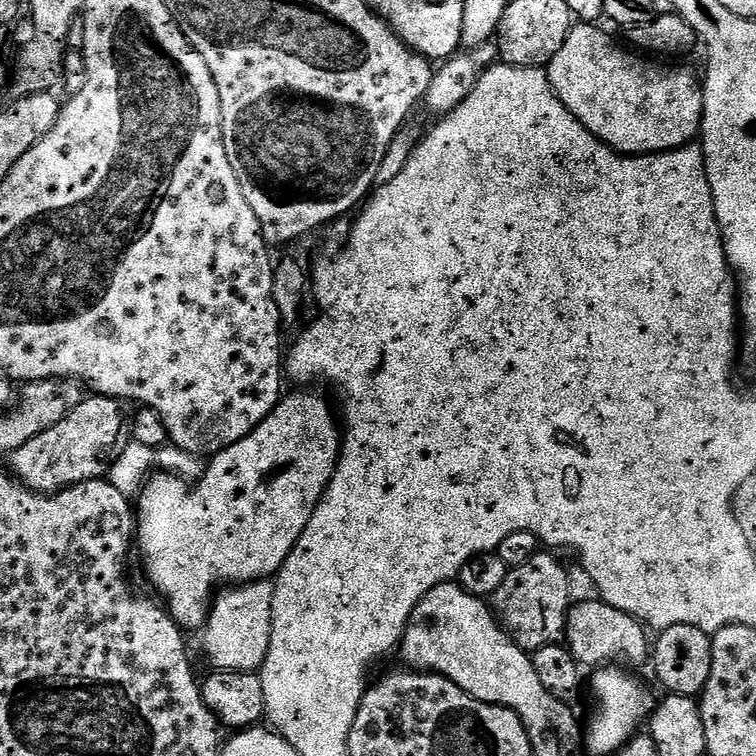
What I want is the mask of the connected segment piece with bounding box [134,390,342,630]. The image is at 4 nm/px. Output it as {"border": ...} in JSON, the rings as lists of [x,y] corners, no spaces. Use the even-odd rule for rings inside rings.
{"border":[[[296,390],[283,397],[279,404],[274,406],[274,410],[266,417],[261,424],[254,429],[242,442],[234,442],[226,450],[222,450],[216,456],[207,461],[204,474],[199,480],[191,484],[189,481],[170,472],[157,471],[144,481],[144,487],[140,490],[140,495],[134,504],[134,536],[138,541],[138,556],[144,559],[144,568],[148,571],[148,580],[156,587],[155,595],[159,597],[169,616],[180,625],[181,629],[188,628],[203,629],[208,620],[208,610],[212,607],[214,591],[212,588],[219,589],[224,586],[243,586],[251,584],[254,580],[275,577],[280,567],[286,562],[290,550],[302,538],[302,530],[310,522],[322,494],[328,489],[330,478],[334,474],[336,464],[340,461],[340,442],[342,439],[341,429],[338,427],[338,420],[332,417],[332,408],[316,392],[312,390]]]}

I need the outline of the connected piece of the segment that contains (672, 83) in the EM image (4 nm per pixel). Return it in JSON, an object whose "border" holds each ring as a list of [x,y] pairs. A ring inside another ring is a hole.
{"border":[[[577,23],[566,42],[562,42],[562,50],[558,50],[546,66],[550,86],[566,110],[570,110],[570,114],[590,130],[590,134],[598,137],[613,152],[626,156],[673,152],[693,143],[700,136],[700,123],[704,117],[704,90],[698,76],[688,68],[667,68],[664,65],[667,63],[653,62],[643,55],[633,54],[627,47],[619,48],[600,28],[595,23]]]}

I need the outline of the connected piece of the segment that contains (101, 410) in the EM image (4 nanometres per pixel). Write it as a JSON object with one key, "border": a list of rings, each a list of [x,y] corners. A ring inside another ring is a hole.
{"border":[[[95,394],[81,399],[80,405],[58,426],[50,426],[50,430],[42,430],[38,438],[30,438],[26,446],[18,446],[18,450],[10,453],[11,471],[21,484],[34,492],[61,492],[64,488],[72,488],[87,480],[98,480],[108,475],[118,454],[130,442],[130,412],[127,412],[121,401],[109,396]]]}

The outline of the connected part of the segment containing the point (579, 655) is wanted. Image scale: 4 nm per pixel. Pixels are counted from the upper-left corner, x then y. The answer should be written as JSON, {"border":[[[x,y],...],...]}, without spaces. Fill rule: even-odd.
{"border":[[[593,598],[593,600],[580,600],[571,605],[568,610],[568,617],[564,626],[563,643],[566,645],[569,654],[575,659],[577,665],[588,667],[588,670],[595,670],[605,666],[623,666],[628,670],[636,670],[639,664],[648,664],[650,660],[650,640],[648,644],[649,629],[635,620],[628,612],[618,610],[610,606],[604,600]]]}

